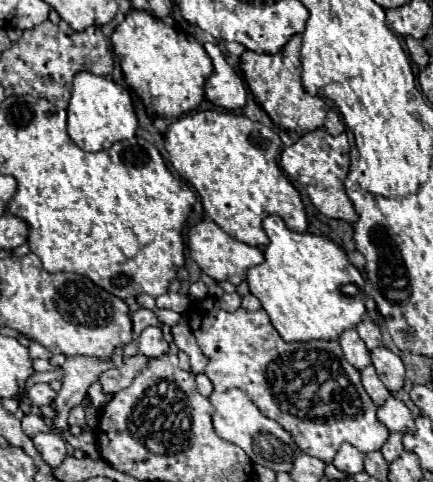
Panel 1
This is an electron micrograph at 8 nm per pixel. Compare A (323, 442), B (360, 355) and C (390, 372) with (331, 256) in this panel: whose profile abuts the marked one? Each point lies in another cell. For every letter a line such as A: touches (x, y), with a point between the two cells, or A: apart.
A: touches (292, 341)
B: touches (343, 330)
C: apart

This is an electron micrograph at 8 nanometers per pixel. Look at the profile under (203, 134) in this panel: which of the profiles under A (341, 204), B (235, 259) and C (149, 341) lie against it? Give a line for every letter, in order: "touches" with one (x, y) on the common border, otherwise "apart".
A: touches (282, 167)
B: touches (234, 237)
C: apart

